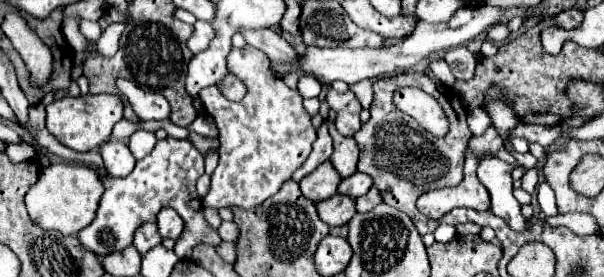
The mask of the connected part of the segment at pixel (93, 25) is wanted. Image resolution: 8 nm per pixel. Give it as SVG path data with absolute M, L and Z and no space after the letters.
M86 19L80 23L80 31L86 35L88 41L96 41L100 37L100 33L102 33L102 29L100 29L100 25L96 21L86 21Z

